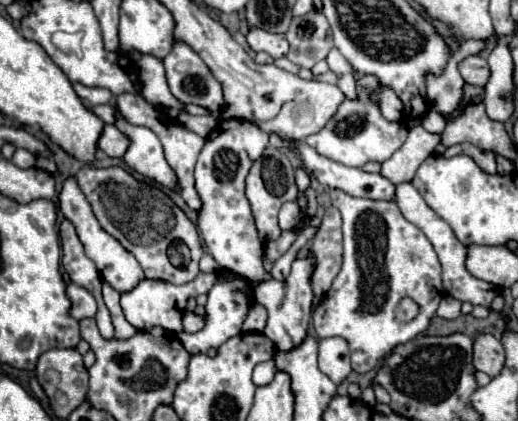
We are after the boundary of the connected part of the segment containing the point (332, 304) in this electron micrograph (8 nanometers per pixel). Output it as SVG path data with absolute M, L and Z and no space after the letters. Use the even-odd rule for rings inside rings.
M339 189L331 191L331 203L335 209L343 215L343 267L339 275L335 277L331 289L323 297L323 301L313 311L313 327L319 339L325 337L343 337L349 343L351 349L351 367L357 373L371 371L379 359L387 357L395 345L407 343L415 339L421 331L427 329L431 317L437 311L437 305L443 295L441 285L441 265L437 259L437 253L433 251L433 245L423 235L419 227L409 223L399 207L393 201L371 201L371 199L359 199L351 197ZM403 297L413 299L419 305L419 313L403 323L397 321L395 309Z

